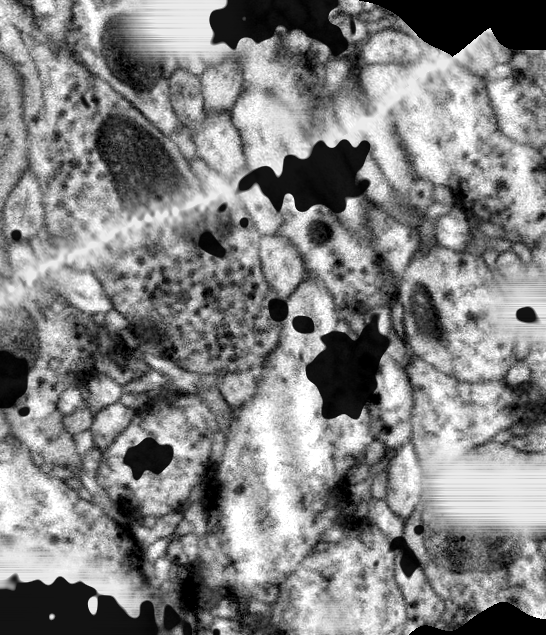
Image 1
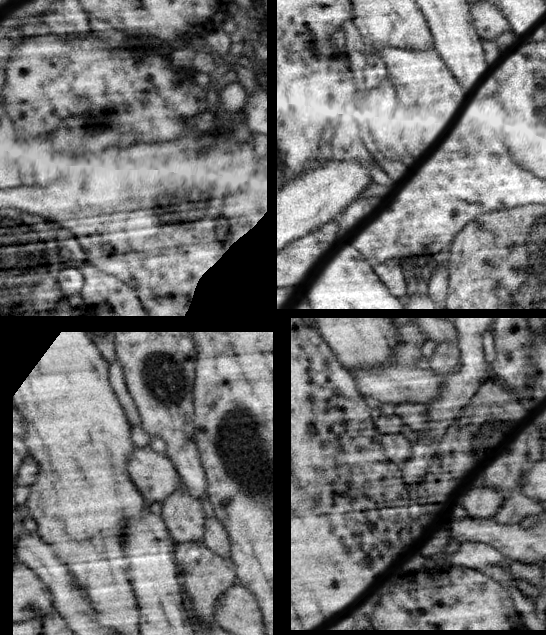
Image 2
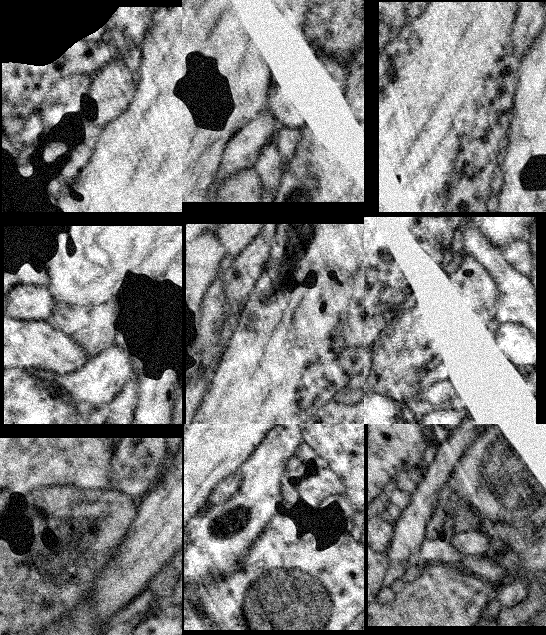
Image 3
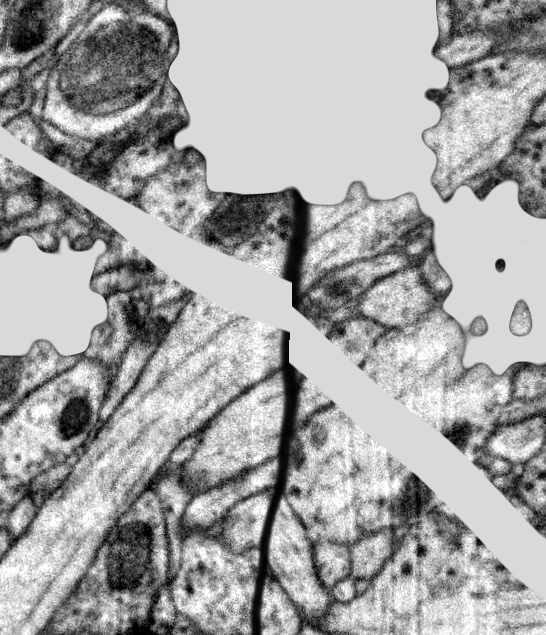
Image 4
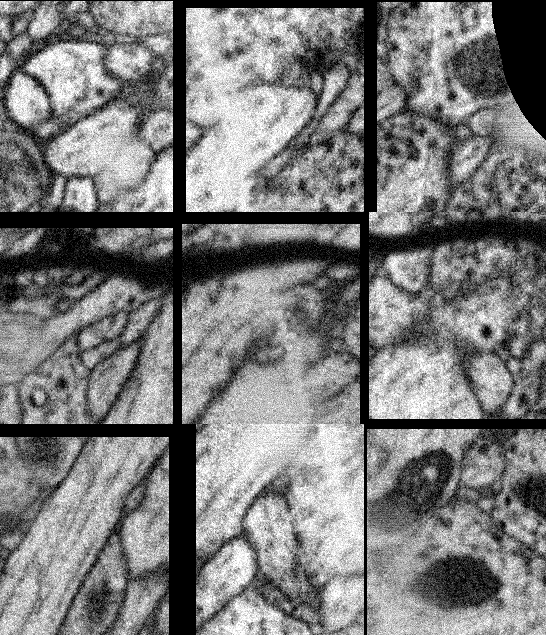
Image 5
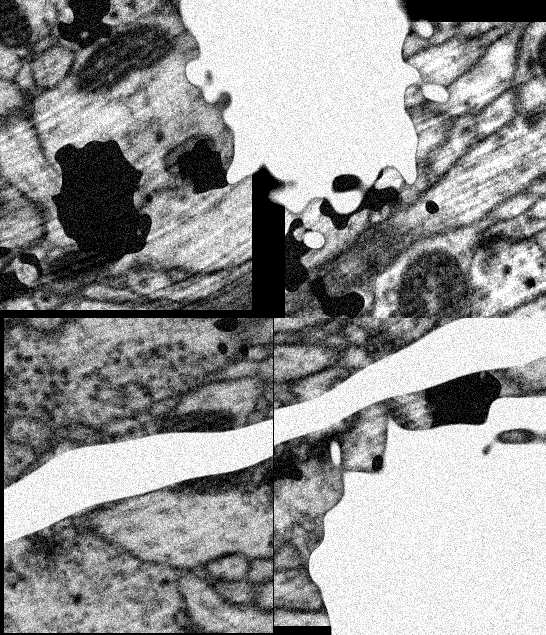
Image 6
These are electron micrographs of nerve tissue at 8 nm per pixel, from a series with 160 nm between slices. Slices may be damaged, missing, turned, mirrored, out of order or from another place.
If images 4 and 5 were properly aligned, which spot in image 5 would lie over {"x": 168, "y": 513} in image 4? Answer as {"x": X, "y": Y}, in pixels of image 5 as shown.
{"x": 128, "y": 569}

